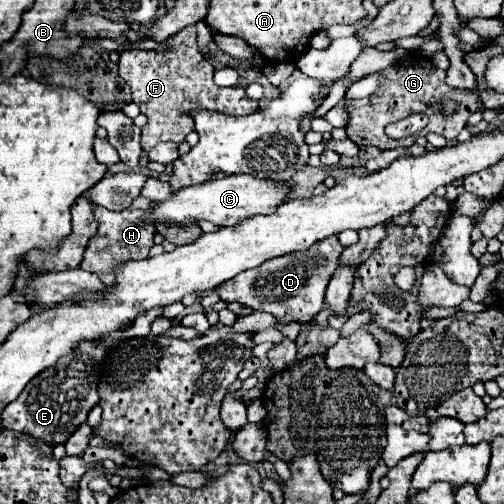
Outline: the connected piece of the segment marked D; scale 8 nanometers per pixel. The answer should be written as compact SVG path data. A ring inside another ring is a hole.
M330 236L328 240L312 244L312 248L304 252L278 256L276 260L260 264L258 268L244 270L232 280L220 284L216 292L224 302L238 302L252 310L272 314L278 320L278 324L310 324L316 318L316 314L324 308L324 292L334 270L338 268L338 258L342 250L344 246L338 242L338 236Z

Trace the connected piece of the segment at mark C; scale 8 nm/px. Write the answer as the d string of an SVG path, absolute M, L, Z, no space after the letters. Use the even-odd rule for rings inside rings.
M234 174L226 178L216 178L204 184L182 188L180 192L172 194L168 200L156 204L148 214L152 222L166 222L166 224L194 224L200 220L210 220L216 226L232 226L240 220L252 218L256 214L272 214L280 204L288 202L290 182L276 182L276 180L260 180L250 174Z

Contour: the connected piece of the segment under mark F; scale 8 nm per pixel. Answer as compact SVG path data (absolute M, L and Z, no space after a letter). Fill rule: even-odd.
M186 26L178 34L170 36L164 50L128 50L120 54L120 76L132 88L132 98L138 104L140 112L146 114L148 124L142 128L142 150L150 152L158 142L184 142L184 136L194 130L192 120L184 120L184 112L192 108L208 108L230 116L244 116L258 110L258 102L246 96L246 82L240 82L236 88L220 88L214 84L214 66L200 54L194 40L194 26Z

